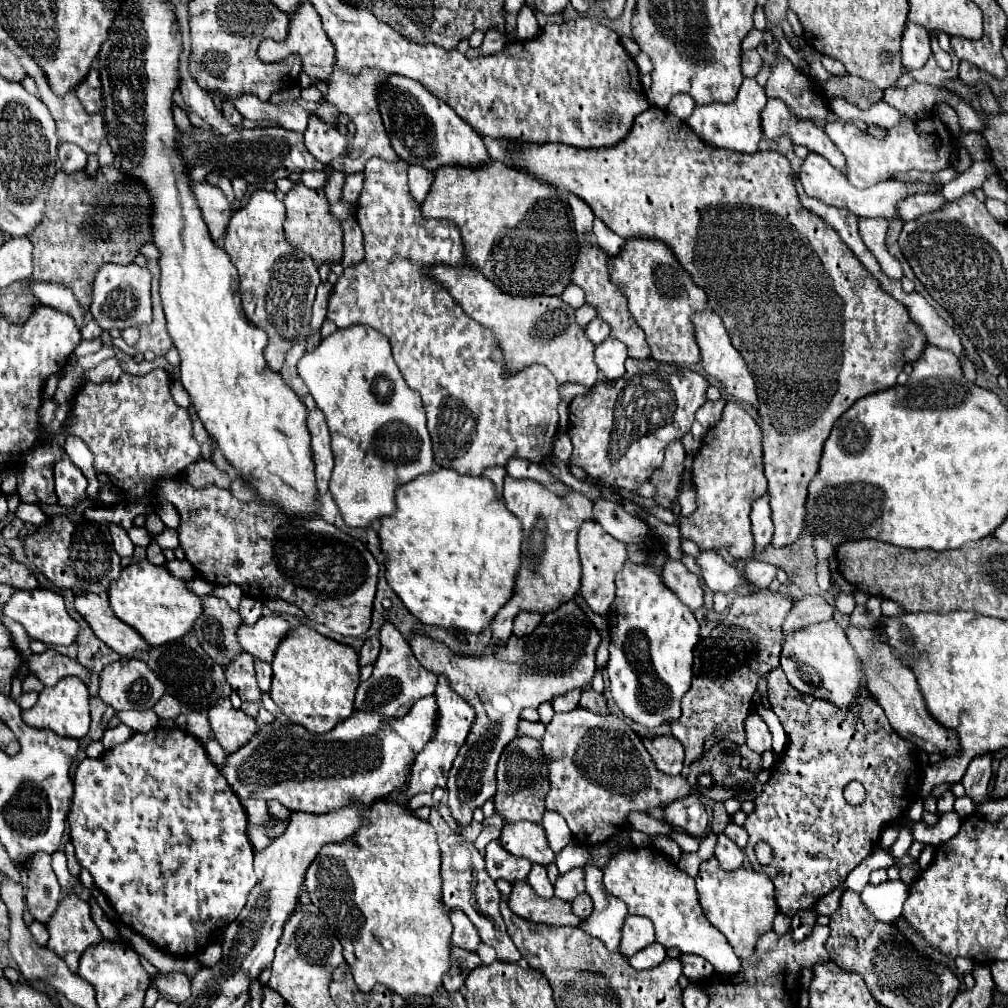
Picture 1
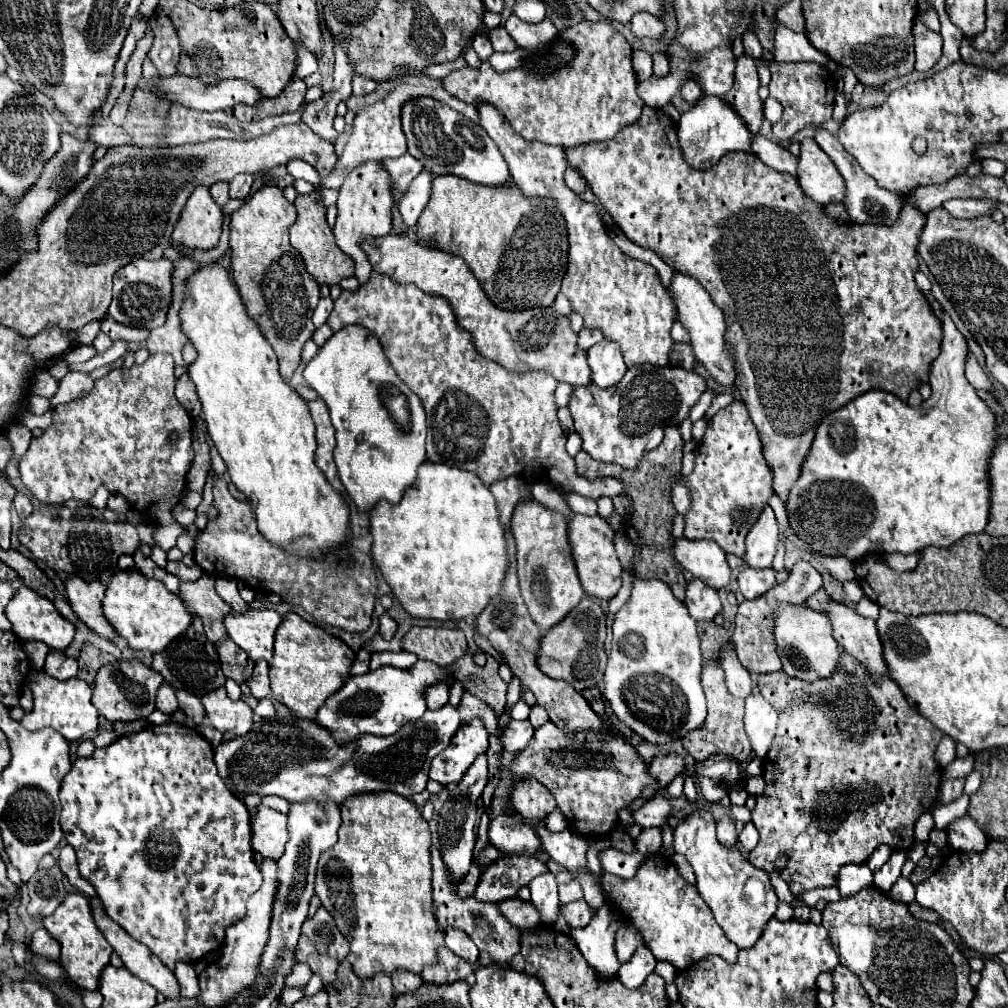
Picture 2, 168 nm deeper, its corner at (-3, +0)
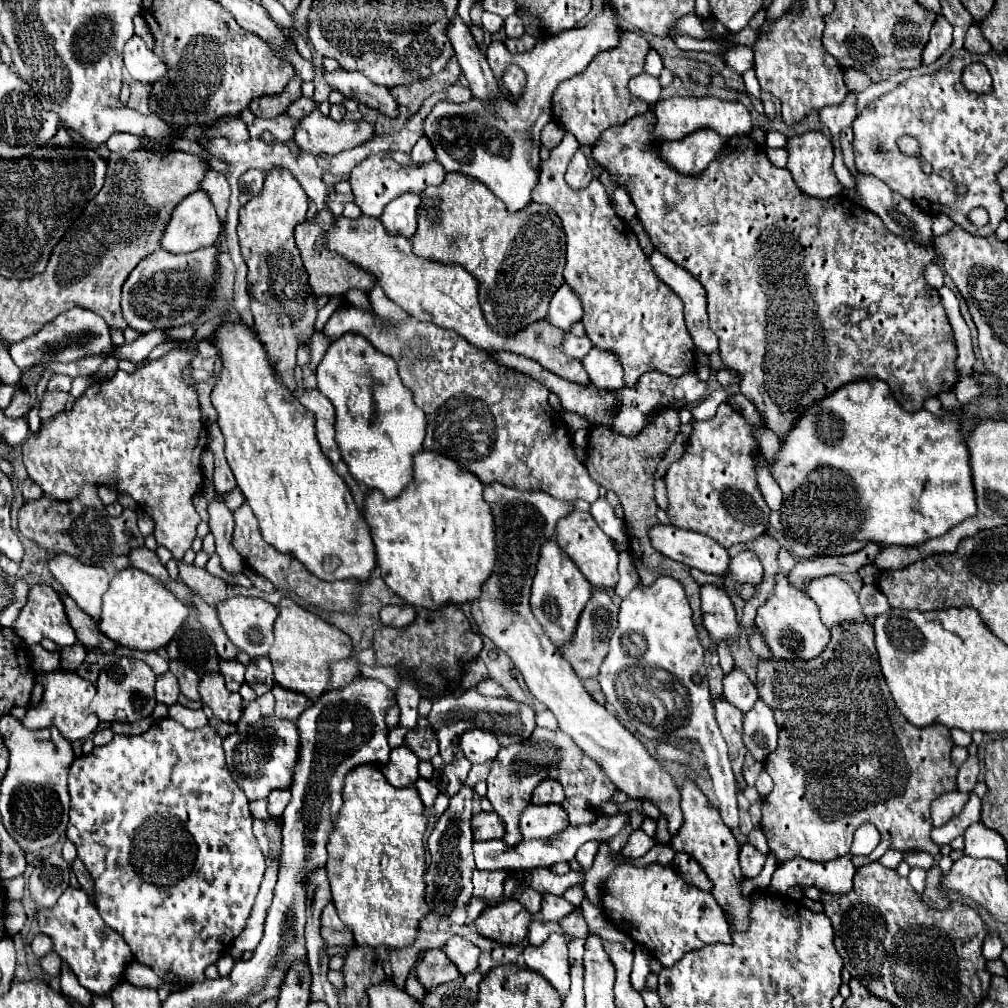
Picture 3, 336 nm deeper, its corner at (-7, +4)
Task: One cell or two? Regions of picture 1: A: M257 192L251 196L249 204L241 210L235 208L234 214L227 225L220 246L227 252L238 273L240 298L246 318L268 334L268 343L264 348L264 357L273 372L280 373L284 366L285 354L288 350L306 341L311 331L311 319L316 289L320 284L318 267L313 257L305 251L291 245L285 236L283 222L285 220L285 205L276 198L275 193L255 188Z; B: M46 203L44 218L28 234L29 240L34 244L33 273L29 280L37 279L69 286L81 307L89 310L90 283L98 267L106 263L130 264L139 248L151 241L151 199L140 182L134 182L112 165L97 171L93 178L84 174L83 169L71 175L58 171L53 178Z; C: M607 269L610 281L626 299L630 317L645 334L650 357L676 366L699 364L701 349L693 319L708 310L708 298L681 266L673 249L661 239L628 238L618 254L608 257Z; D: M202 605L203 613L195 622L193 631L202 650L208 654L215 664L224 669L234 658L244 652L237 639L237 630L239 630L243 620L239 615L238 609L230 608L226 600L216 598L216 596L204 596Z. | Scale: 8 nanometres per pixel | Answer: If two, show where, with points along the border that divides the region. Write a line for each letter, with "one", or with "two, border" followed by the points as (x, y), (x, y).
A: one
B: one
C: one
D: one

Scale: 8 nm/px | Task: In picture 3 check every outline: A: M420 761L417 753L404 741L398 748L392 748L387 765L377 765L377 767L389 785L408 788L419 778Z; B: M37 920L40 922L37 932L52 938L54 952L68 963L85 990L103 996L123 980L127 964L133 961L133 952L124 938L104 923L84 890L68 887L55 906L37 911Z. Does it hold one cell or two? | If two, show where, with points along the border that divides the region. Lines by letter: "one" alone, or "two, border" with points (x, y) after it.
A: one
B: one

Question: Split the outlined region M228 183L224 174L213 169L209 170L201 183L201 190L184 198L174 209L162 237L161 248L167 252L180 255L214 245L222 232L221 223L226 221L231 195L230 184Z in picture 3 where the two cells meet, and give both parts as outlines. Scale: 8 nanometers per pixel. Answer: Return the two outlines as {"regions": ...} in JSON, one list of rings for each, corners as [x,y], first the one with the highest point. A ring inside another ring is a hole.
{"regions":[[[[213,169],[206,173],[201,183],[201,189],[205,194],[208,194],[209,201],[213,202],[217,218],[219,218],[221,223],[226,221],[227,208],[231,195],[230,184],[228,183],[227,177],[224,174]]],[[[201,189],[178,203],[162,237],[161,248],[179,255],[194,252],[214,245],[221,232],[221,221],[217,218],[213,202],[209,201],[208,194]]]]}

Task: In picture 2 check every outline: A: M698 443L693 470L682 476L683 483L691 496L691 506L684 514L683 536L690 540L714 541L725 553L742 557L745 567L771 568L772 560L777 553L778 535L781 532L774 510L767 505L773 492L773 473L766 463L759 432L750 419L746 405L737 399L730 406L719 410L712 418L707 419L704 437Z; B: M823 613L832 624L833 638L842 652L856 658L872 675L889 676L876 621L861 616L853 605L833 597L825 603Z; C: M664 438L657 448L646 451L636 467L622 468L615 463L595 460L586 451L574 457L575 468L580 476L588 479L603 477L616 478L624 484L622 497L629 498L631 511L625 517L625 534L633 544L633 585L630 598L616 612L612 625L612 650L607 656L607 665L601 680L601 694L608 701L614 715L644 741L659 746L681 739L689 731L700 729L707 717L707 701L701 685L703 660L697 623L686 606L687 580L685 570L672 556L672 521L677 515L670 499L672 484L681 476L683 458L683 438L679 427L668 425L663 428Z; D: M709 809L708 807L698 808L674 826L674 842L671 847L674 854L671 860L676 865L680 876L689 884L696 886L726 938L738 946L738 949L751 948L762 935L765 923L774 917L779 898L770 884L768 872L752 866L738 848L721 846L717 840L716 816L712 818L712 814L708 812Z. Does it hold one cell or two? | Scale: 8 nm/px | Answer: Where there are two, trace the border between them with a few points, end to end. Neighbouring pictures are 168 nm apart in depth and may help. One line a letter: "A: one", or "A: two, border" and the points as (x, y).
A: two, border (767, 505), (761, 510), (758, 518), (746, 534), (743, 557)
B: one
C: two, border (634, 577), (660, 579), (684, 602)
D: two, border (674, 854), (680, 853), (690, 864), (696, 881), (695, 885)

